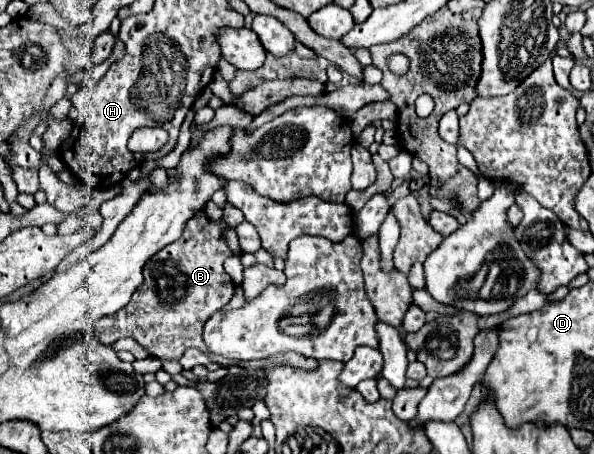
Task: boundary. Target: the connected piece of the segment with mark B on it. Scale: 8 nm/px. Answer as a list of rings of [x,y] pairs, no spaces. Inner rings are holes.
[[[203,214],[191,218],[185,224],[181,238],[165,246],[165,250],[159,250],[149,260],[145,284],[137,288],[125,308],[107,318],[107,324],[99,324],[95,328],[95,338],[101,344],[113,344],[119,338],[131,336],[151,356],[161,360],[179,360],[191,346],[205,352],[201,338],[203,324],[213,312],[227,306],[233,296],[233,280],[223,270],[223,262],[231,256],[231,250],[221,232],[223,228],[209,222]]]

